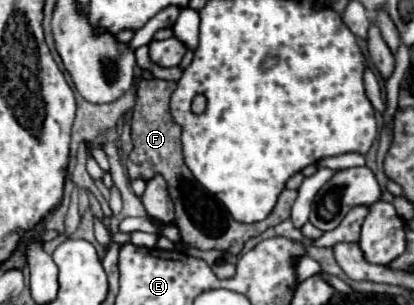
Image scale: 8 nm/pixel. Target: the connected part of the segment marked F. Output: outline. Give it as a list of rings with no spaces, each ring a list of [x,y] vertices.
[[[142,79],[138,83],[138,101],[136,101],[134,111],[132,111],[134,149],[128,155],[128,163],[126,163],[130,179],[136,179],[136,177],[150,179],[156,173],[164,175],[164,179],[168,181],[168,193],[170,193],[174,205],[176,205],[176,227],[180,229],[184,245],[198,247],[198,249],[218,249],[218,251],[238,255],[242,251],[244,243],[250,237],[256,237],[262,231],[266,231],[268,227],[274,227],[274,225],[278,225],[278,223],[282,223],[284,219],[290,217],[290,209],[296,201],[296,191],[290,191],[290,189],[282,191],[278,195],[276,207],[270,211],[270,215],[264,221],[258,221],[258,223],[252,223],[252,225],[234,221],[232,215],[214,197],[210,197],[202,189],[198,189],[198,193],[192,193],[190,191],[190,187],[194,185],[192,173],[184,165],[182,145],[180,145],[182,129],[170,115],[170,95],[174,91],[176,91],[174,81]]]

